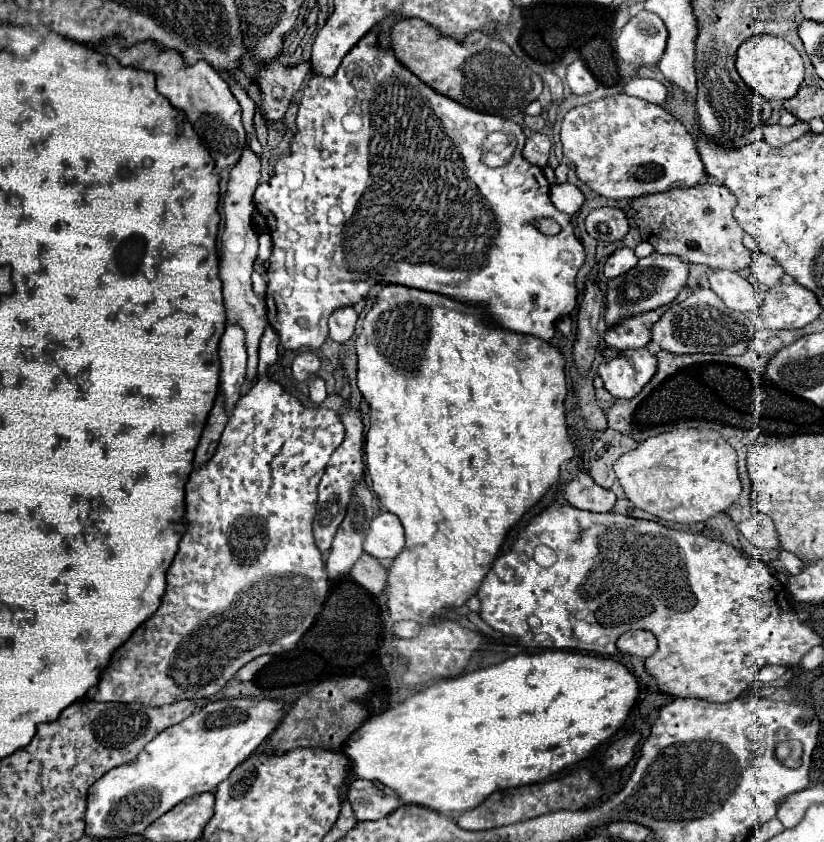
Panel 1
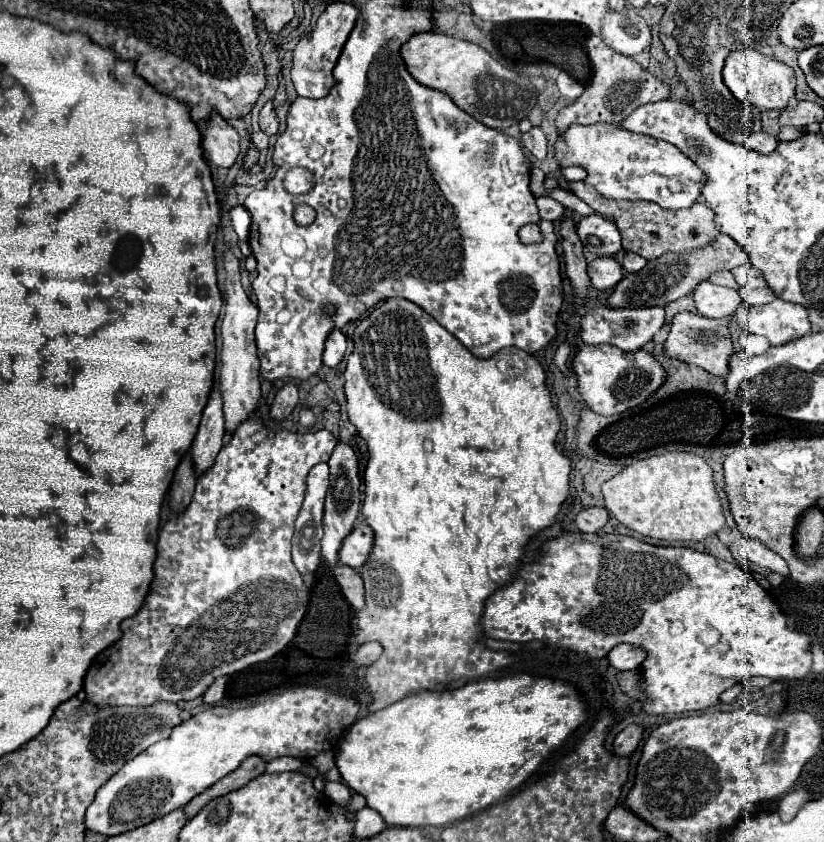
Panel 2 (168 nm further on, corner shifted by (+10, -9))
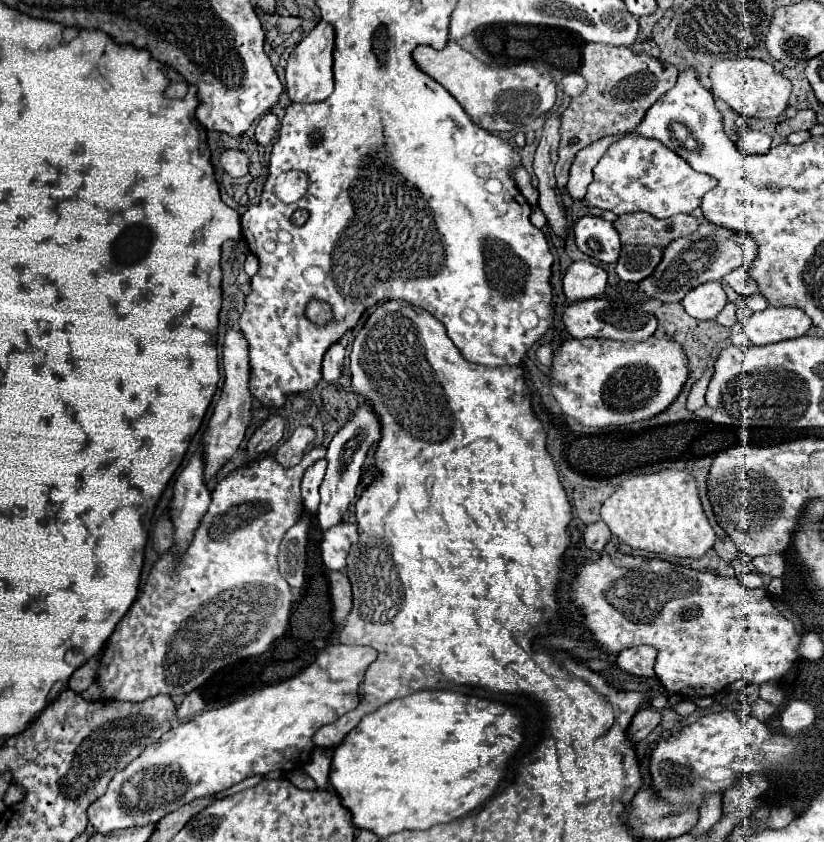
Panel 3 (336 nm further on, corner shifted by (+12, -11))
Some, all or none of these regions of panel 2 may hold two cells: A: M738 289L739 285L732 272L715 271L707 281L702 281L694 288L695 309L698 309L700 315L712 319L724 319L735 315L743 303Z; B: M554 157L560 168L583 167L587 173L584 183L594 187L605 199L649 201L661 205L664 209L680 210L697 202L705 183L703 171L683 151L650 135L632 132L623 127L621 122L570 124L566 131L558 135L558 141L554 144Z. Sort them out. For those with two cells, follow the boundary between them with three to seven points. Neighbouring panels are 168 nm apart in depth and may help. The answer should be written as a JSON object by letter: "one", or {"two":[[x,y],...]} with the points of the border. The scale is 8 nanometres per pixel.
{"A":{"two":[[708,280],[722,284],[736,290]]},"B":"one"}

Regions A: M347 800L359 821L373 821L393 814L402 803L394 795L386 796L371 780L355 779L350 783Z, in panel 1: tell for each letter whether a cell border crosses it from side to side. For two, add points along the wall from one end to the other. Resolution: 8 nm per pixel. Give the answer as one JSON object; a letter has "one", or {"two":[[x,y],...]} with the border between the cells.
{"A":"one"}

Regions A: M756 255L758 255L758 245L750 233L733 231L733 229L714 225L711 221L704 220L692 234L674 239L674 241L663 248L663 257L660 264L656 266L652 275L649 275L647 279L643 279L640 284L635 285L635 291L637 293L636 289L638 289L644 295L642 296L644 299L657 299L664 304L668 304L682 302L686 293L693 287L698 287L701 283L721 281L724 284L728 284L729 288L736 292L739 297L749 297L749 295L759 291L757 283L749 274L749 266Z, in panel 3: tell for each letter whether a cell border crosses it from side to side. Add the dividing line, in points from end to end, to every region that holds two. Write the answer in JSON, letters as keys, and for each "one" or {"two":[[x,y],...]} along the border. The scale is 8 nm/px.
{"A":{"two":[[748,266],[737,266],[719,280]]}}

